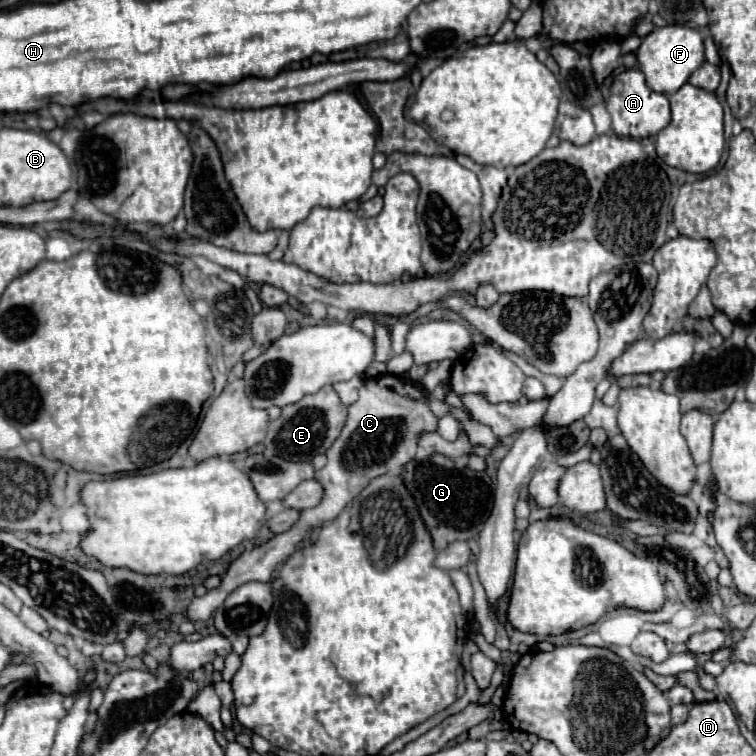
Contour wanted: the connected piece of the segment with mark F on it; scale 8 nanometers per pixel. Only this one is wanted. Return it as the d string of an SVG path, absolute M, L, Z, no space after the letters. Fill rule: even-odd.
M664 26L650 32L640 48L636 50L638 66L646 76L648 88L660 94L674 94L682 84L686 84L688 76L702 66L704 62L704 44L698 34L698 30L686 28L686 26Z

